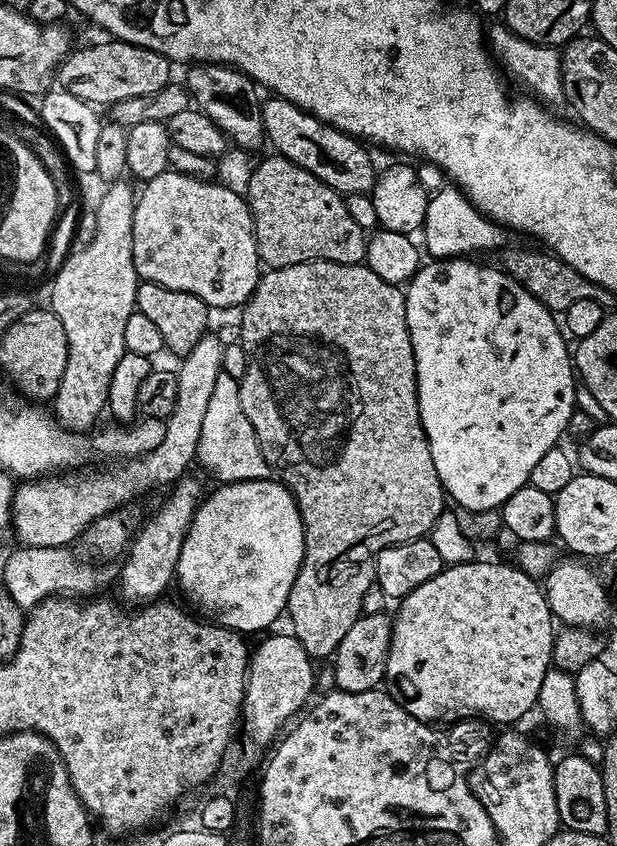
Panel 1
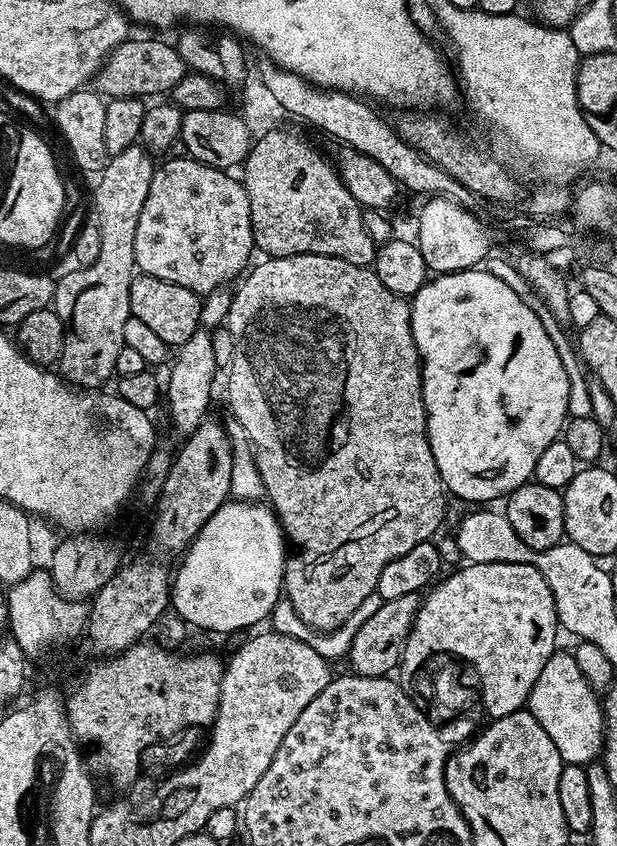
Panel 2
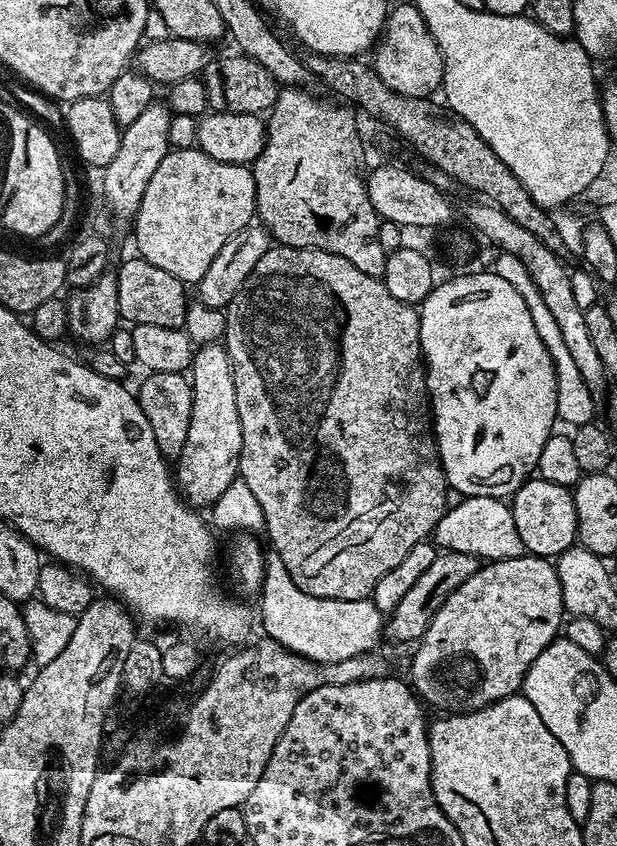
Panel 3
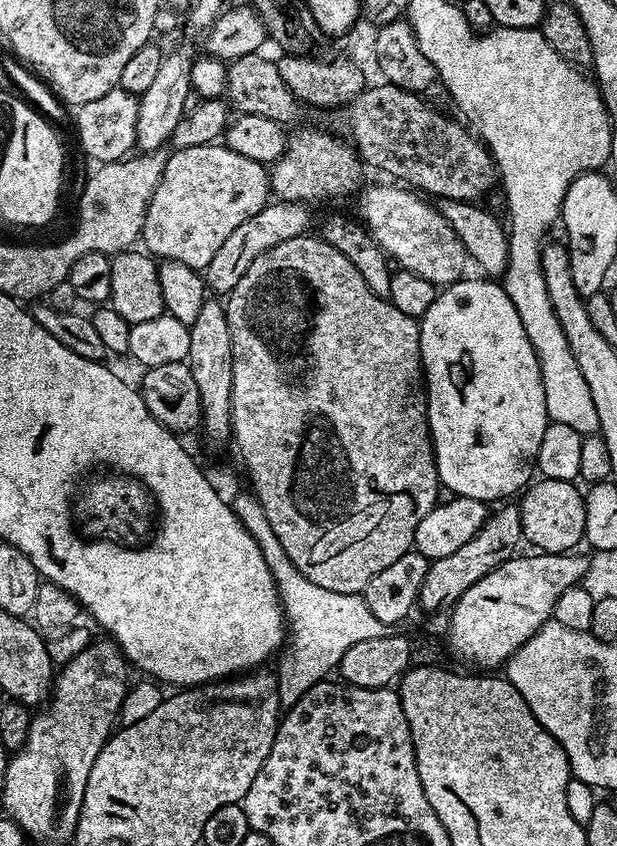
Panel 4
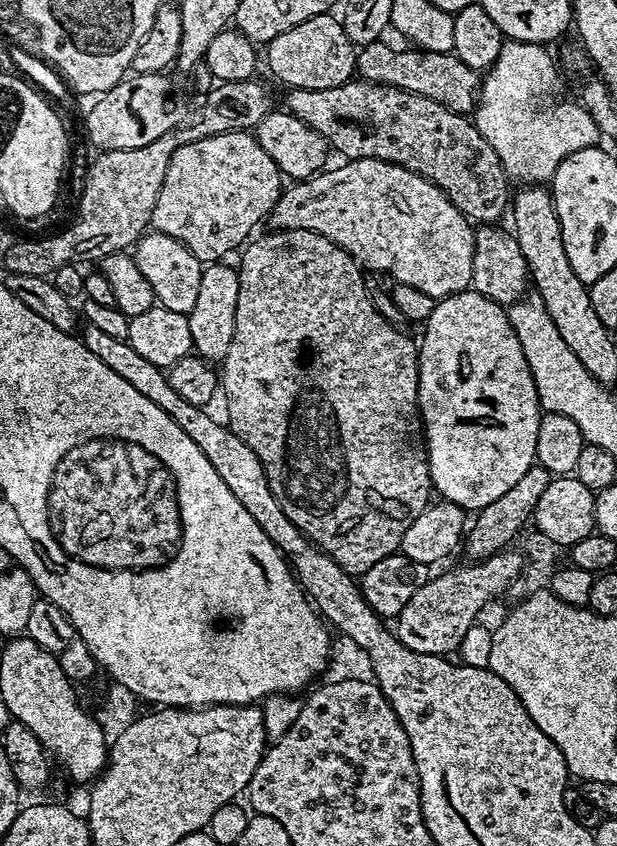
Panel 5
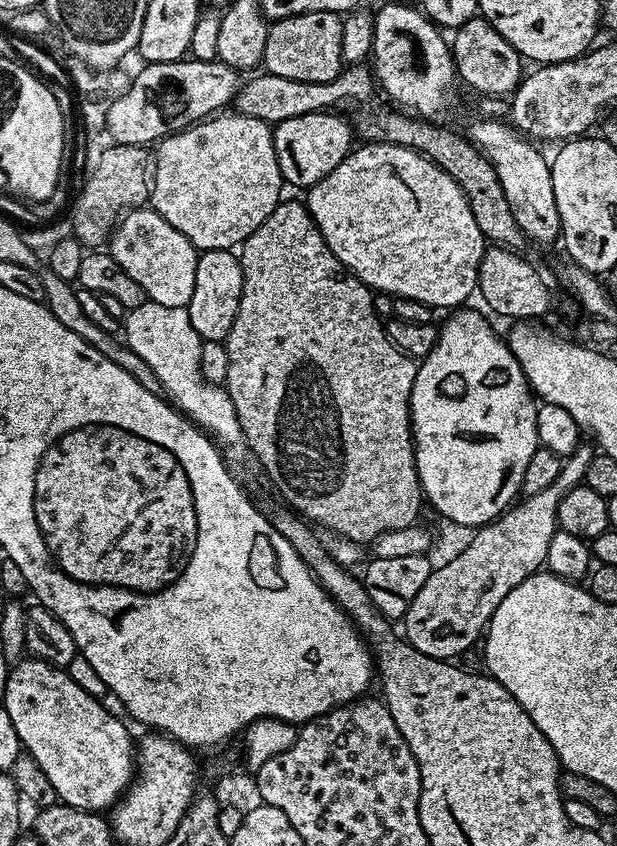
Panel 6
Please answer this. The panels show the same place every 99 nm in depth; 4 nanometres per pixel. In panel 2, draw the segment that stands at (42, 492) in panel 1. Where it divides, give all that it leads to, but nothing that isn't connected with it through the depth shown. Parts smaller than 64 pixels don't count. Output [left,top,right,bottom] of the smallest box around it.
[166,287,232,437]

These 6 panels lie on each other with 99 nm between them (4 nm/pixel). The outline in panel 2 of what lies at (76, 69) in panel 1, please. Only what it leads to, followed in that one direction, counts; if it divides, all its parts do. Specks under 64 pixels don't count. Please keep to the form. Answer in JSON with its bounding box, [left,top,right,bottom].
[94,38,186,98]

